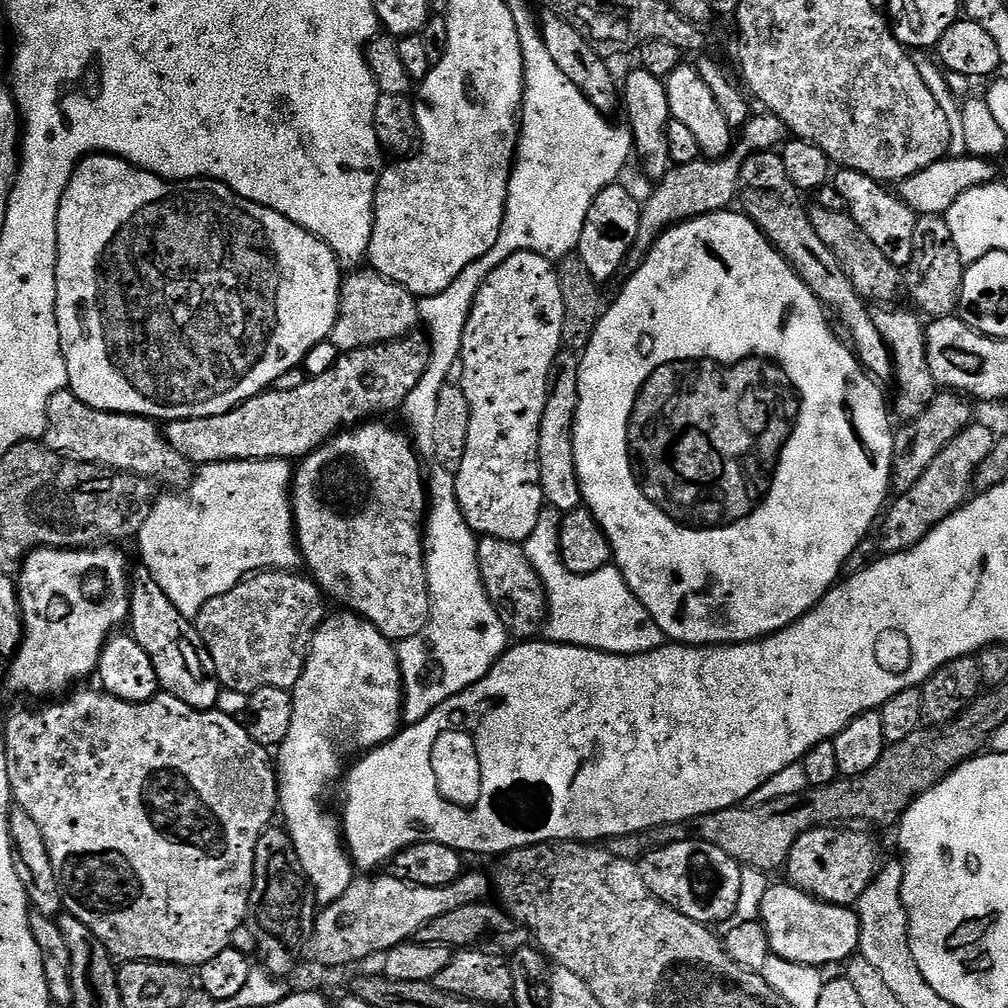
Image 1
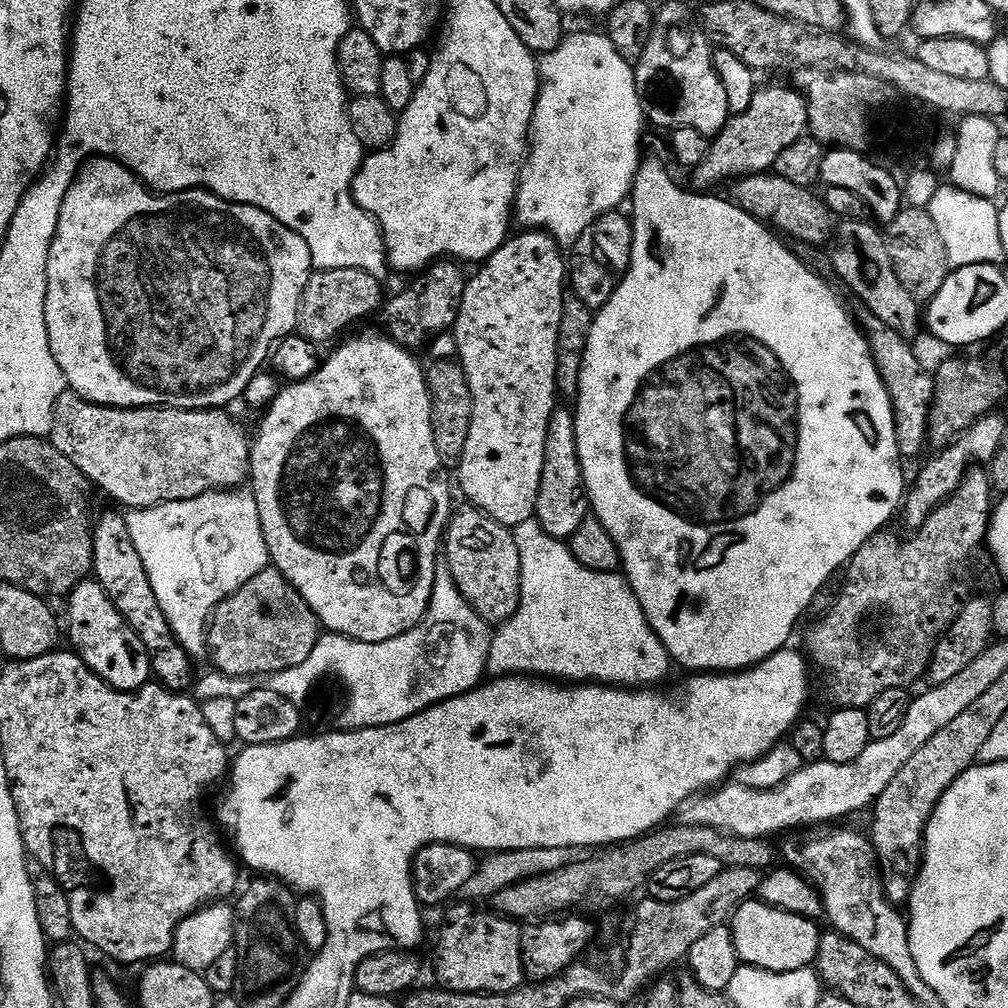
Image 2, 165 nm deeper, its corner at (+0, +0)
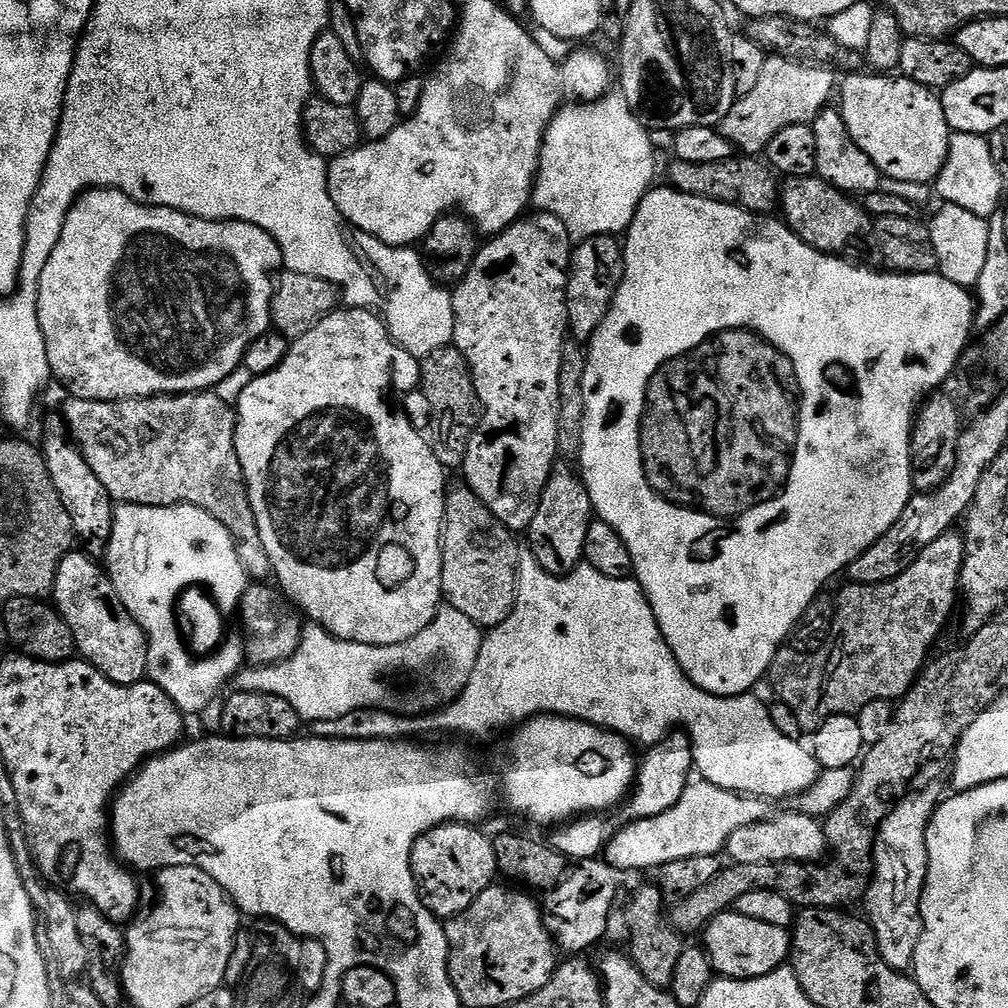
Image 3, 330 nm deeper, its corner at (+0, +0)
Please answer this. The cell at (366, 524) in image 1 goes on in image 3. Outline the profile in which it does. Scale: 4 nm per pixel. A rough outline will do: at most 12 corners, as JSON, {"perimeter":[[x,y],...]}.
{"perimeter":[[341,307],[234,405],[281,592],[331,636],[442,607],[420,360]]}

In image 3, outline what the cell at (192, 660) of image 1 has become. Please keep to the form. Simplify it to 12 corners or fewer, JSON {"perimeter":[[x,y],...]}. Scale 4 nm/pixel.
{"perimeter":[[63,415],[44,420],[46,470],[93,558],[116,521],[111,494]]}

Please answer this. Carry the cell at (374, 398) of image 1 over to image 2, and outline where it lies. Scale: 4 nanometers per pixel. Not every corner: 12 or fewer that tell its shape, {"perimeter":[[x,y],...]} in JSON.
{"perimeter":[[429,264],[383,313],[409,350],[452,332],[469,277]]}

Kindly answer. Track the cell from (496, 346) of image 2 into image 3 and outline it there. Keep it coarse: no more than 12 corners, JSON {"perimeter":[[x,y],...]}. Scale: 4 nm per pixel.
{"perimeter":[[537,211],[455,285],[480,424],[462,465],[513,534],[558,464],[574,241]]}

